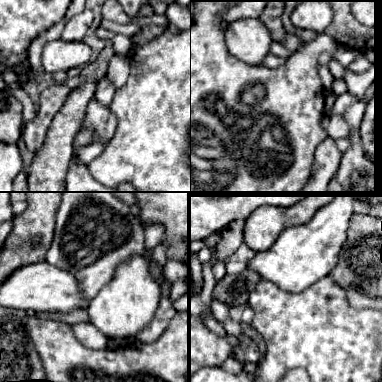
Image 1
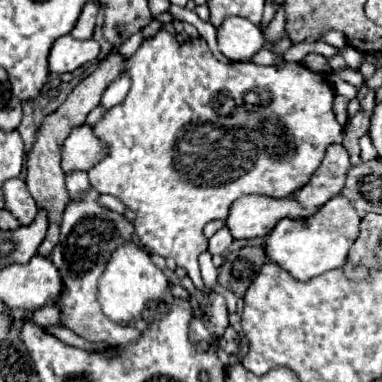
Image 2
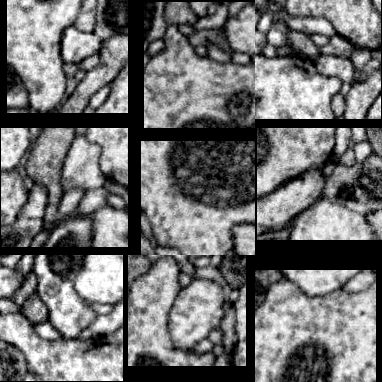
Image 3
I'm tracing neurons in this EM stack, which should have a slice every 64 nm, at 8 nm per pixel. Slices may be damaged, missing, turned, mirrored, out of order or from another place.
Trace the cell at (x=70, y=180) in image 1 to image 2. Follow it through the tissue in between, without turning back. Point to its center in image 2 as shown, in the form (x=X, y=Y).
(x=89, y=230)

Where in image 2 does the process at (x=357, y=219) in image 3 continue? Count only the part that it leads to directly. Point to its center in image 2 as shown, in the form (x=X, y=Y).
(x=308, y=247)

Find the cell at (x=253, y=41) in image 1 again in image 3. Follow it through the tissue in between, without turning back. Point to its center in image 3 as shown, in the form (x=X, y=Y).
(x=252, y=32)

